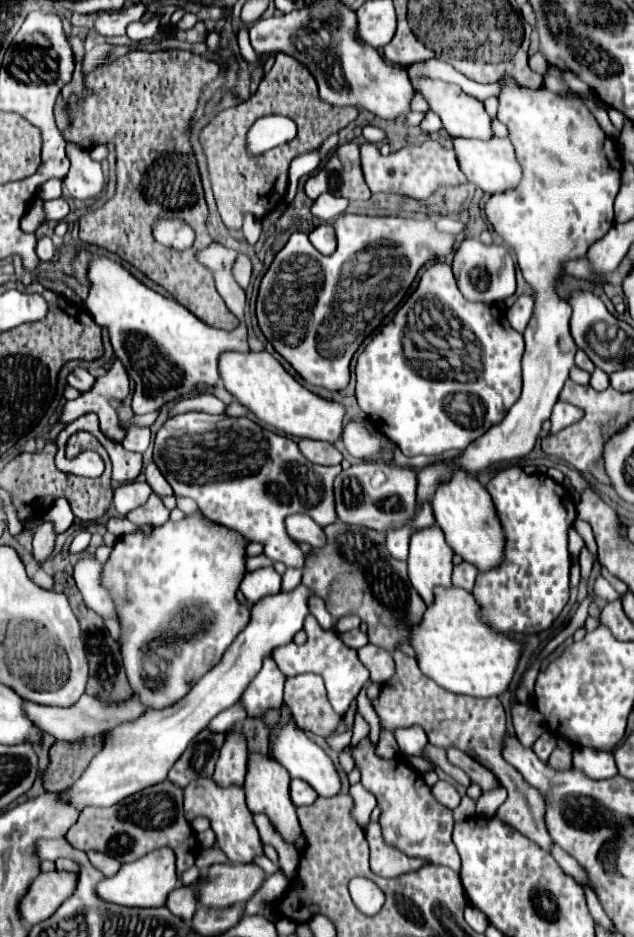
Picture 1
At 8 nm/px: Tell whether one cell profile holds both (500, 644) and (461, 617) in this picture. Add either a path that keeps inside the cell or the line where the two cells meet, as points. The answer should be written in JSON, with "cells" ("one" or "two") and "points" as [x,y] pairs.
{"cells":"one","points":[[481,631]]}

